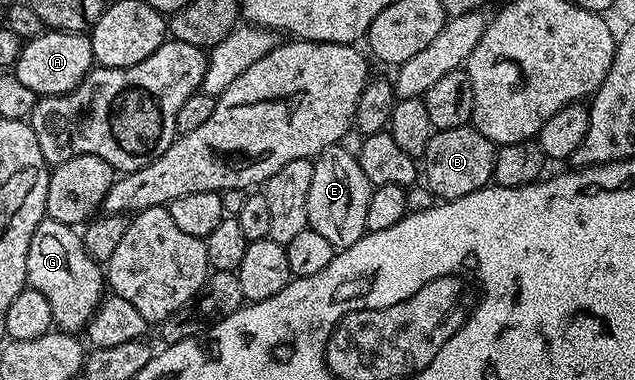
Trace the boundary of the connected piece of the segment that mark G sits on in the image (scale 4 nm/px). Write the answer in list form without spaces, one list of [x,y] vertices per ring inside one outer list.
[[[43,220],[38,230],[34,230],[34,238],[30,238],[26,270],[30,287],[49,300],[52,322],[57,329],[73,334],[87,329],[92,313],[106,295],[106,276],[86,250],[83,235],[73,225]]]

